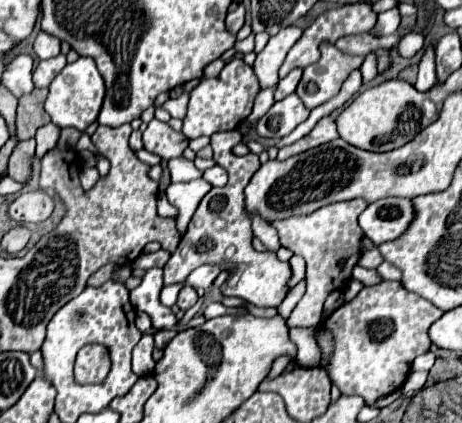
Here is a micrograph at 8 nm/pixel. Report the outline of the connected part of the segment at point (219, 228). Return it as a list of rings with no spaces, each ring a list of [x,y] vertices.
[[[223,131],[215,133],[211,137],[211,147],[215,151],[213,159],[227,169],[229,181],[221,189],[211,189],[205,199],[201,199],[201,205],[197,207],[197,213],[193,215],[189,229],[183,237],[183,243],[175,249],[169,261],[163,267],[164,286],[171,283],[181,283],[189,277],[193,269],[205,263],[215,263],[221,269],[229,269],[229,279],[221,285],[223,295],[239,297],[255,307],[279,307],[279,303],[287,295],[287,281],[291,277],[289,263],[283,263],[277,259],[275,253],[257,253],[251,245],[253,235],[248,236],[251,228],[251,219],[245,211],[245,195],[243,189],[253,177],[253,173],[259,169],[259,157],[253,153],[247,153],[245,157],[235,157],[231,153],[231,147],[237,145],[243,139],[243,135],[235,131]]]

